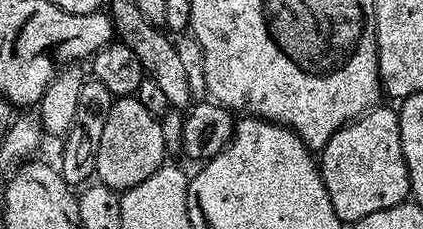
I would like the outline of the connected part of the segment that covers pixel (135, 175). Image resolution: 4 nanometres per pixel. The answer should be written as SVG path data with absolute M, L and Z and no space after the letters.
M137 96L117 98L114 106L108 111L108 123L104 123L104 135L100 135L100 143L92 158L97 180L113 189L125 191L136 187L136 183L144 183L144 179L148 179L148 175L152 175L162 166L167 157L168 152L159 118L154 117L152 111L148 111L148 107L144 107L144 103L138 101Z

